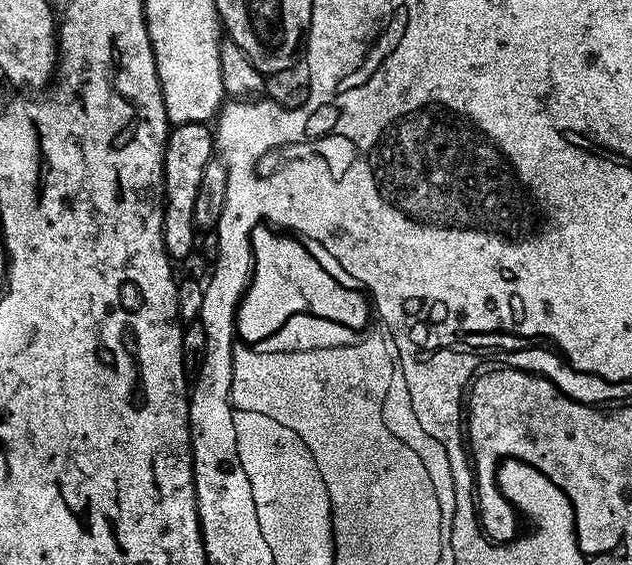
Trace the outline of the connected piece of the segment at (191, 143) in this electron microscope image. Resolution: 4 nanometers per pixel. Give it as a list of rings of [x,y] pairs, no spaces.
[[[206,123],[172,126],[167,137],[163,166],[163,247],[172,260],[182,261],[197,247],[197,228],[193,221],[193,204],[201,186],[201,173],[213,158],[213,131]]]

